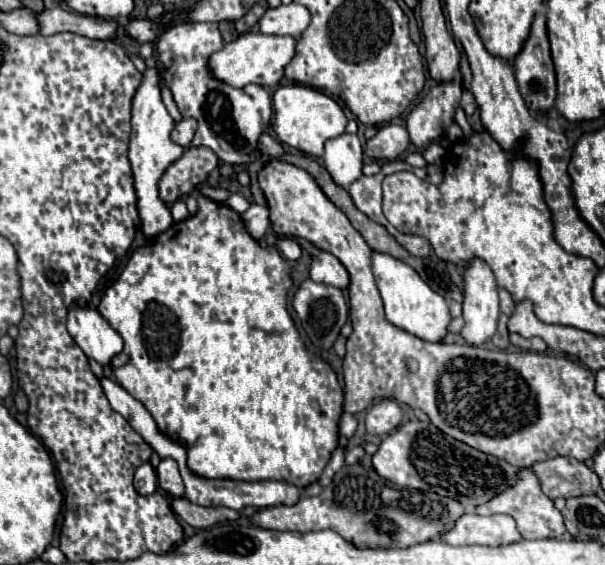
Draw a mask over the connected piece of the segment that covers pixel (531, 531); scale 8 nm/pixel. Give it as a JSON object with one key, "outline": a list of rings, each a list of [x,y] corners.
{"outline":[[[522,470],[520,472],[518,486],[512,486],[510,490],[504,490],[502,494],[494,496],[490,502],[478,506],[476,508],[476,514],[480,514],[480,516],[490,516],[490,514],[508,514],[508,516],[512,516],[516,520],[518,532],[520,532],[520,536],[524,540],[562,538],[562,534],[566,532],[564,522],[562,522],[562,514],[554,508],[552,500],[542,494],[540,484],[538,484],[538,478],[530,470]]]}

